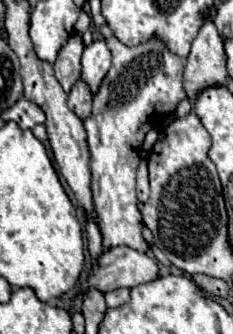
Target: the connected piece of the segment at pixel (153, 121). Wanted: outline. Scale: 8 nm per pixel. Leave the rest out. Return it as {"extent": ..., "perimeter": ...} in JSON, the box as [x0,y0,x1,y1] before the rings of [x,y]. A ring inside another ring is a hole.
{"extent":[83,38,185,252],"perimeter":[[[109,38],[107,46],[113,54],[113,66],[103,78],[99,90],[93,96],[93,112],[89,118],[83,120],[85,132],[87,132],[87,146],[91,152],[91,192],[93,192],[93,206],[99,220],[99,230],[103,236],[103,250],[107,252],[113,246],[129,246],[137,248],[139,252],[147,252],[149,244],[145,242],[141,230],[141,214],[137,210],[137,194],[135,194],[135,170],[139,166],[139,148],[143,144],[145,134],[155,128],[163,116],[169,112],[175,112],[179,100],[185,98],[183,90],[183,68],[185,58],[179,58],[171,54],[165,44],[159,44],[159,40],[153,40],[151,44],[141,44],[135,48],[127,48],[125,44],[119,44],[119,40]]]}

